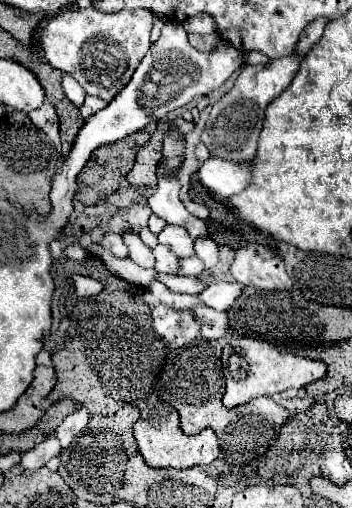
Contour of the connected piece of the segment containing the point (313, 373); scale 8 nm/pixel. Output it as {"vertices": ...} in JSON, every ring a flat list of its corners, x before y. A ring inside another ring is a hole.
{"vertices":[[235,335,235,341,225,345,221,355,225,365,225,383,247,381,247,395,253,395,253,399,261,395,277,395,285,389,301,389,303,385,313,383,327,373,327,365,323,365,323,361,281,353,275,345,267,343,267,339,261,339,261,335]]}

